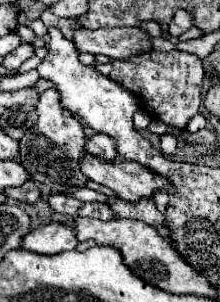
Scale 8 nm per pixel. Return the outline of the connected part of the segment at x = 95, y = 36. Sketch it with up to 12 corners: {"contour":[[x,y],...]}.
{"contour":[[75,27],[79,51],[127,59],[151,51],[139,27]]}

